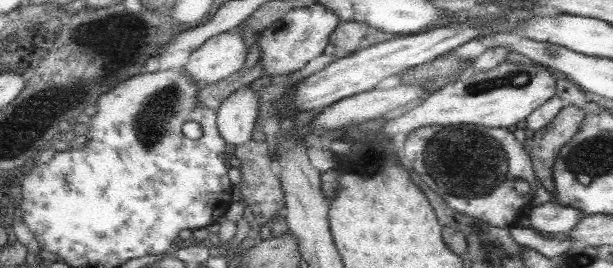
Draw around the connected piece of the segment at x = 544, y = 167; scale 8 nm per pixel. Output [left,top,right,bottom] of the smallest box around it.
[523,105,585,197]

